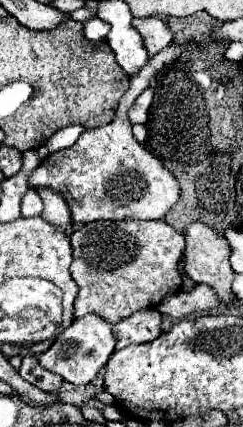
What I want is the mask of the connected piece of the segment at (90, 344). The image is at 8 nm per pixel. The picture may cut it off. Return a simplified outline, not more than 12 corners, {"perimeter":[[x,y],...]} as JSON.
{"perimeter":[[73,320],[39,356],[65,382],[83,386],[115,352],[113,324]]}

